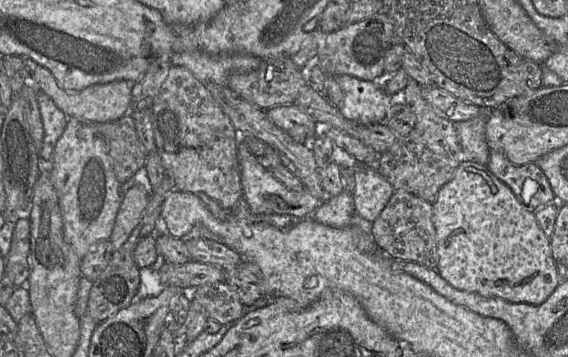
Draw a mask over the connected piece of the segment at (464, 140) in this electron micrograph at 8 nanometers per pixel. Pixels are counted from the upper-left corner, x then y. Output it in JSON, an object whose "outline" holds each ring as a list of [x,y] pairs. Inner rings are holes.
{"outline":[[[480,108],[480,114],[470,120],[452,122],[460,139],[464,161],[487,165],[490,149],[485,139],[485,123],[493,109]]]}

